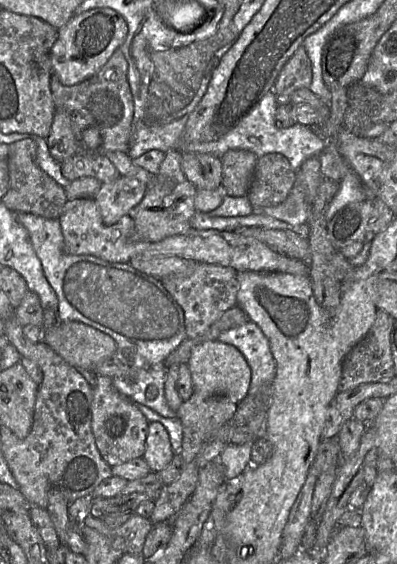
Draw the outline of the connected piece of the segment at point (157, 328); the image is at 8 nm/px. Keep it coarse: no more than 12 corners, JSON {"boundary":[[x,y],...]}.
{"boundary":[[16,213],[58,318],[111,336],[132,401],[177,418],[165,359],[187,339],[160,279],[64,253],[59,219]]}

